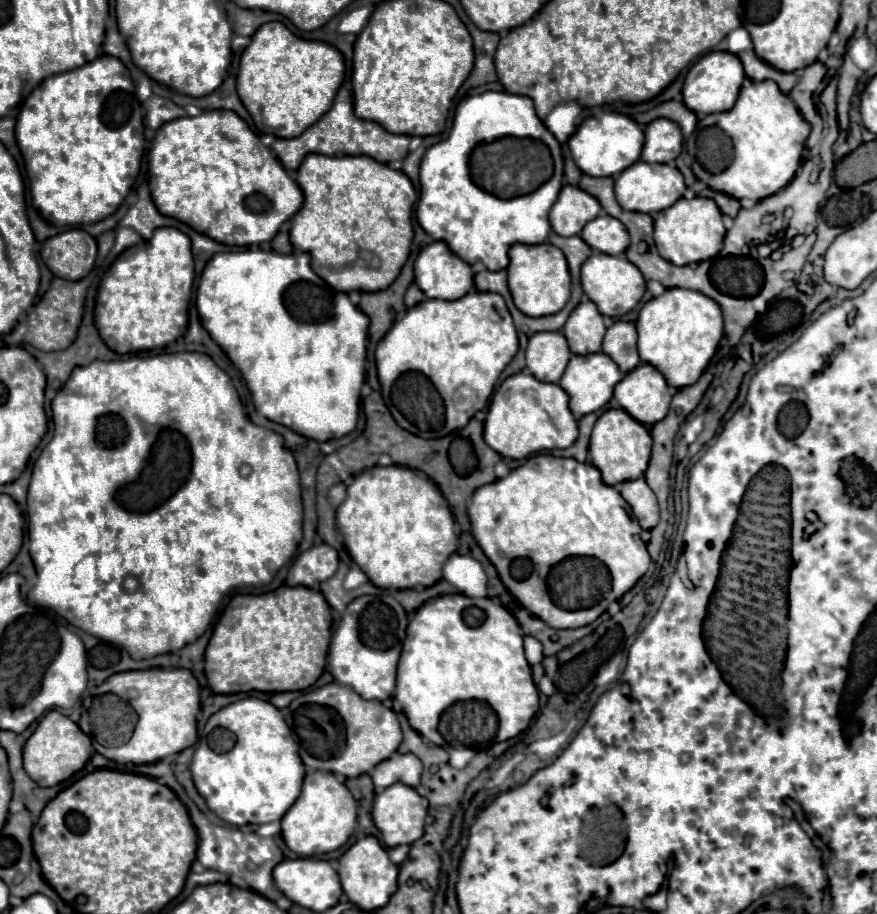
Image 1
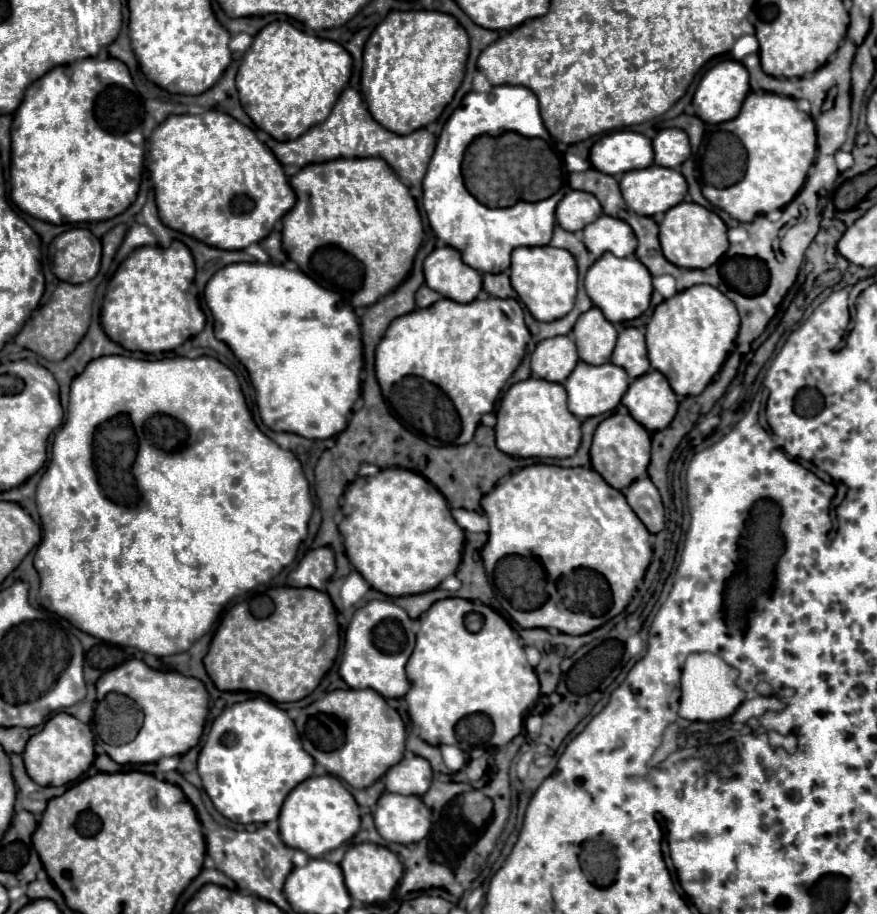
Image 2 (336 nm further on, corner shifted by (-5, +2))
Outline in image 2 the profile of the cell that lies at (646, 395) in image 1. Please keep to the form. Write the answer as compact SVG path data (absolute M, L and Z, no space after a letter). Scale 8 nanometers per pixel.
M648 370L646 374L632 380L622 404L628 408L630 416L646 426L648 432L664 430L678 408L678 398L670 390L664 374L658 370Z

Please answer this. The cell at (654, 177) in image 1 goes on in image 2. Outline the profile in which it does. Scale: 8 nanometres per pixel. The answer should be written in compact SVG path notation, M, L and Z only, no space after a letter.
M652 164L648 168L622 174L620 190L632 212L640 216L654 216L680 204L688 192L688 184L680 170Z

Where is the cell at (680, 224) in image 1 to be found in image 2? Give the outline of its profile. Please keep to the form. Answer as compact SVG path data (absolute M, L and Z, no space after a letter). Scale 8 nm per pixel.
M680 202L664 214L664 220L660 224L660 244L662 244L664 256L676 266L708 268L728 250L726 224L716 212L706 210L700 204Z

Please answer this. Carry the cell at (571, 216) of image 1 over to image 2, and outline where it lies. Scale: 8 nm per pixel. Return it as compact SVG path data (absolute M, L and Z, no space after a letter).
M570 190L556 208L558 224L568 232L578 232L586 224L594 222L602 214L602 206L596 196L580 190Z

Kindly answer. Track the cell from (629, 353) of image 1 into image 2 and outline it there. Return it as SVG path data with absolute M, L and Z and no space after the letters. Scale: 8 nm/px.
M634 326L624 328L618 334L618 342L610 360L616 366L622 366L630 378L638 378L646 374L646 370L650 370L650 362L646 356L644 334Z

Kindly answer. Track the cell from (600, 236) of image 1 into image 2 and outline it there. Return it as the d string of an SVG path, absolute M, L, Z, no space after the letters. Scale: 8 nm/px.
M602 214L596 222L586 226L582 234L586 248L596 258L604 252L612 252L614 256L634 256L636 236L624 220Z

